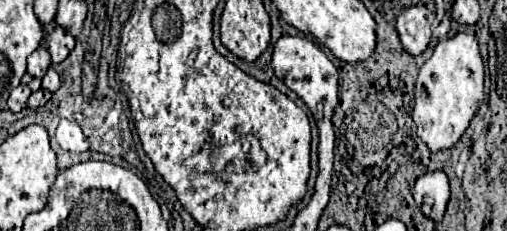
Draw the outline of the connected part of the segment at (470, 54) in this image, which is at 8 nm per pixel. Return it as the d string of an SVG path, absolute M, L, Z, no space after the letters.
M457 32L455 36L445 38L435 46L433 56L419 70L413 108L417 136L429 146L431 152L451 148L467 130L483 100L483 78L483 60L475 36Z

